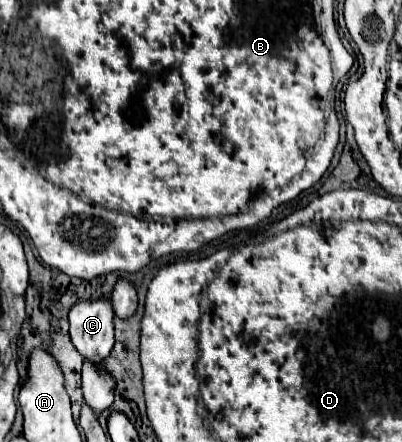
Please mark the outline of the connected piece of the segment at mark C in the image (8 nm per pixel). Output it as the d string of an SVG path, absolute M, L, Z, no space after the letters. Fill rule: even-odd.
M101 296L89 302L77 302L69 310L71 342L81 356L101 364L113 348L113 318L111 300Z

